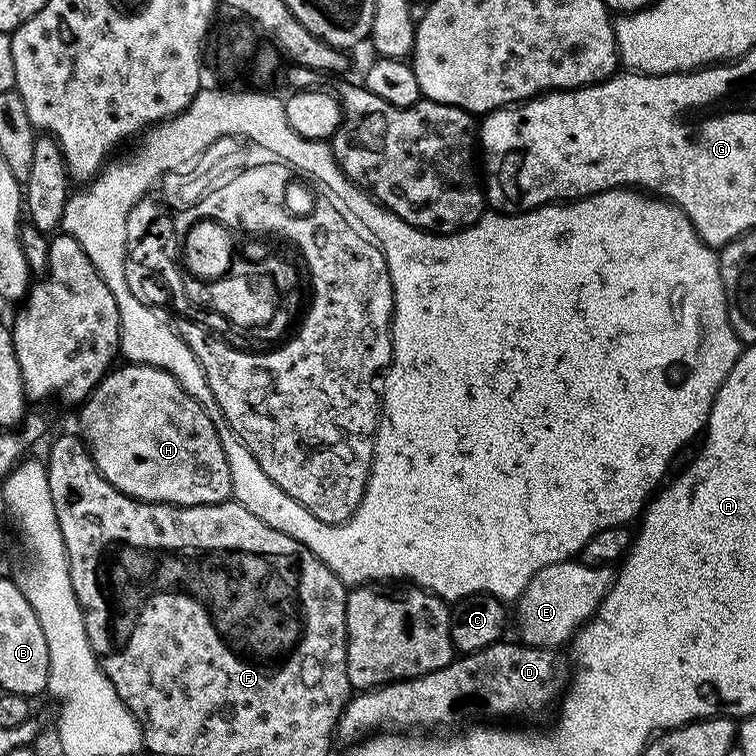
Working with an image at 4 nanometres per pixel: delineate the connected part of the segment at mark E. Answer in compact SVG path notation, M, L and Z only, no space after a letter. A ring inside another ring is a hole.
M576 558L538 570L515 605L516 612L514 608L514 624L516 620L520 627L519 643L553 650L559 649L559 644L567 645L577 630L598 610L613 579L611 567L591 568Z

